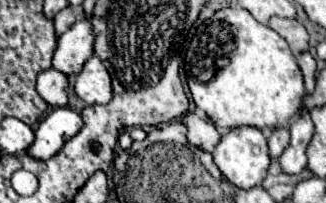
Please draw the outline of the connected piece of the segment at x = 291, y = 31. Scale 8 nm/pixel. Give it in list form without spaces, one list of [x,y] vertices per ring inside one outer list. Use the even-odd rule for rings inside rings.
[[[271,17],[269,27],[277,31],[291,47],[293,55],[301,55],[309,47],[309,33],[307,29],[297,21],[297,19],[281,19],[281,17]]]

